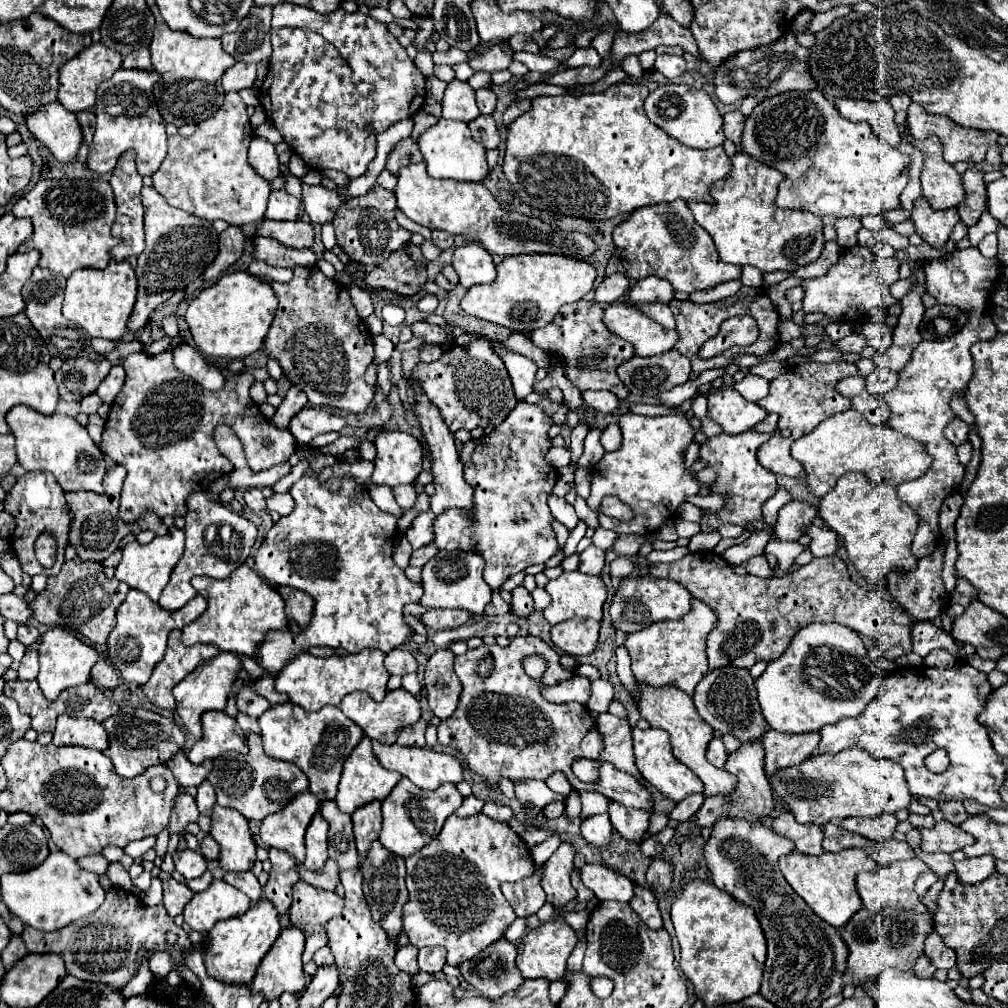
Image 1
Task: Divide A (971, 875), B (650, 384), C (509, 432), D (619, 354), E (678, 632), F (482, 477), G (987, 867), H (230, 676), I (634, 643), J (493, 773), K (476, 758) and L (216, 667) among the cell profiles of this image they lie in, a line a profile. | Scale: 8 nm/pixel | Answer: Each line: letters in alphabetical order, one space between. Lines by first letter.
A G
B
C F
D
E I
H L
J K

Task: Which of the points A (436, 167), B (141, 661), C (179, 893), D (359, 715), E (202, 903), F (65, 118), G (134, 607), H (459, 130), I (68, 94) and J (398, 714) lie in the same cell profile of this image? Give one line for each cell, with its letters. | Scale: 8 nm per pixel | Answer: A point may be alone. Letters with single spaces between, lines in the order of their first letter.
A H
B G
C
D J
E
F
I

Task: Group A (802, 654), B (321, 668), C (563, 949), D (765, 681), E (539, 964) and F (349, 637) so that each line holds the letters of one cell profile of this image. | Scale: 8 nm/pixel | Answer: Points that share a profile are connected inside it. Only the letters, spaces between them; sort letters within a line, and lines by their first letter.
A D
B
C E
F

